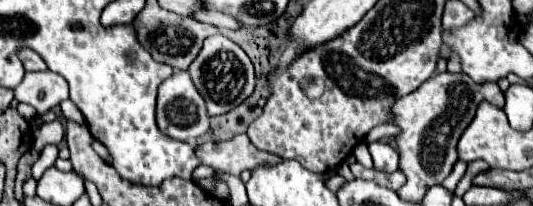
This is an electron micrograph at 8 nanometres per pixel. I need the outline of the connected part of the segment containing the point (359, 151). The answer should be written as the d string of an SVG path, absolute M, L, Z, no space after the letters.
M362 142L354 148L354 156L356 160L364 166L364 168L372 168L372 158L370 158L370 152L368 152L368 146Z

